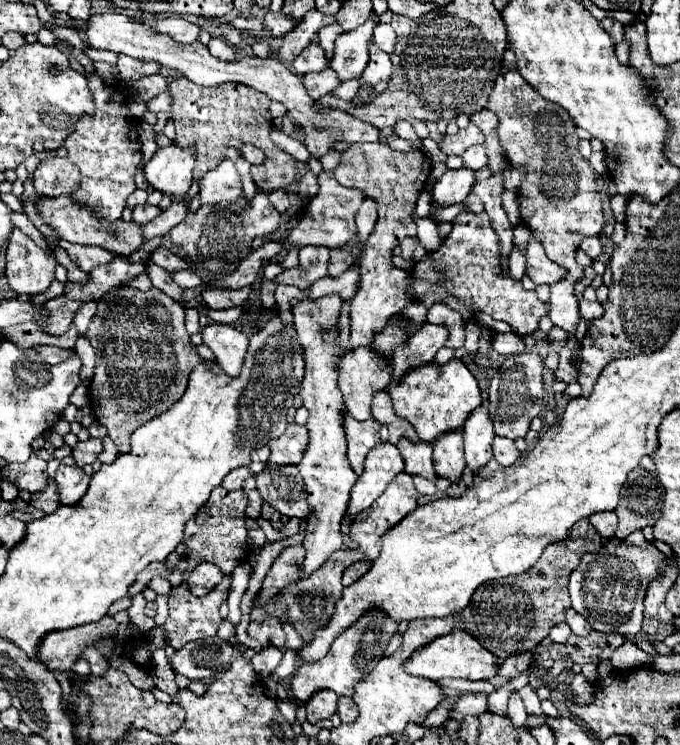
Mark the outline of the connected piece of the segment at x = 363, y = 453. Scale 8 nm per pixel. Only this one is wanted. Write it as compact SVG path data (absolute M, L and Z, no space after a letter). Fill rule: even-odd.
M348 411L342 413L342 425L348 443L348 461L356 475L362 475L369 451L381 443L380 423L374 419L356 421Z

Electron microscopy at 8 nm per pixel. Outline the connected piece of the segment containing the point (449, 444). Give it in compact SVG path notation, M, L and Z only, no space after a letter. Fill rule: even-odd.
M448 431L438 435L432 441L434 447L434 467L438 477L446 477L450 481L458 481L464 471L464 445L462 445L462 431Z

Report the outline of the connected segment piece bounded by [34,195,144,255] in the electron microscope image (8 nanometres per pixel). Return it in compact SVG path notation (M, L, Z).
M64 195L64 197L38 197L34 205L36 205L36 211L42 217L42 221L46 225L50 225L60 239L66 239L70 243L98 245L98 247L104 247L104 249L108 249L108 251L112 251L116 255L130 255L144 243L140 225L124 223L124 221L116 221L112 225L104 223L104 221L92 217L92 213L88 209L76 205L70 199L70 195Z

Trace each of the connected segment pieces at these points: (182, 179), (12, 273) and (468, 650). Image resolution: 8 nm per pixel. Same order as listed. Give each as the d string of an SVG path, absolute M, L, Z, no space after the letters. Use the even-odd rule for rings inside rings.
M160 147L144 165L144 177L162 193L186 195L192 185L192 169L196 163L194 157L194 147Z
M20 229L12 232L8 253L6 253L6 269L4 277L12 291L38 295L44 293L50 283L54 281L56 259L54 257L40 257L40 247L34 245Z
M454 629L446 637L436 637L432 643L422 645L420 649L412 651L412 657L404 663L404 671L414 677L424 679L444 679L444 677L462 677L462 679L490 679L496 675L496 667L500 659L488 653L468 631Z

